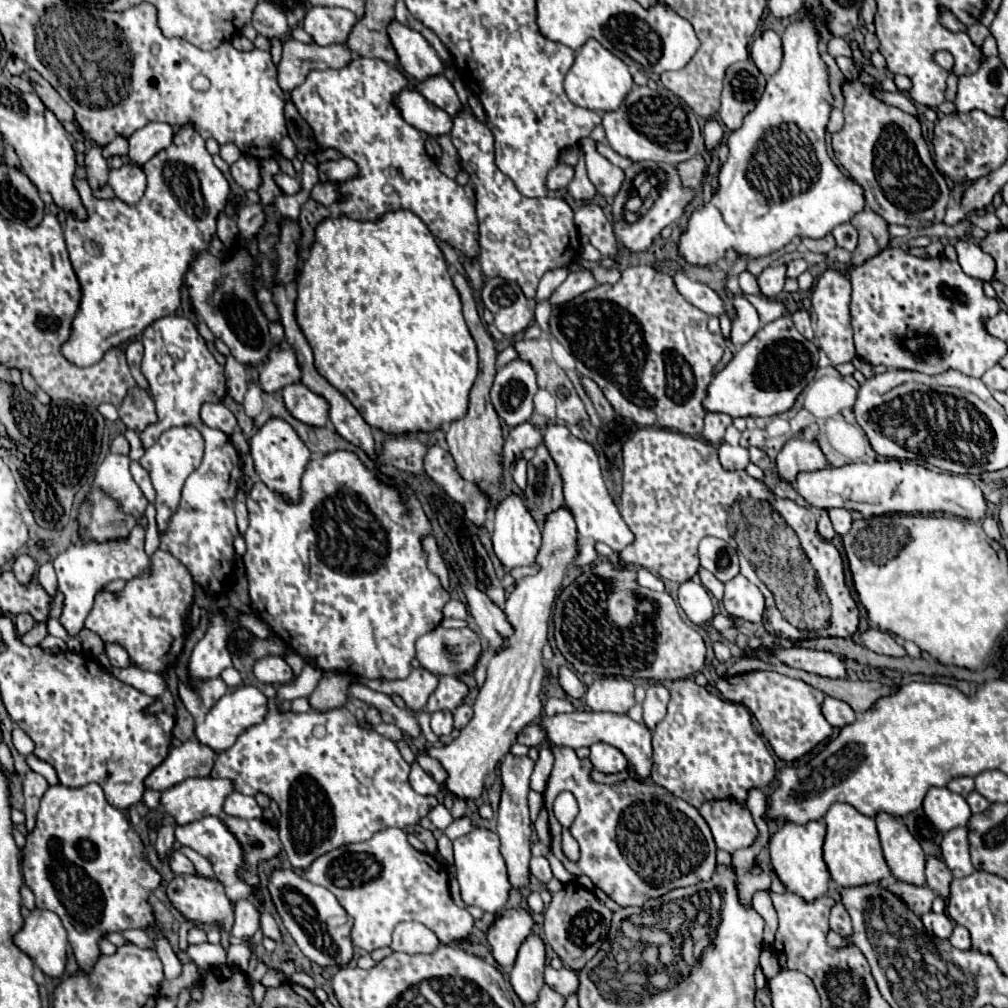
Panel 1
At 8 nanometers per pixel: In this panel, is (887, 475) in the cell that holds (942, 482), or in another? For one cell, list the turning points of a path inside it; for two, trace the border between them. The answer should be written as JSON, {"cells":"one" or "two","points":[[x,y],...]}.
{"cells":"one","points":[[889,474]]}

